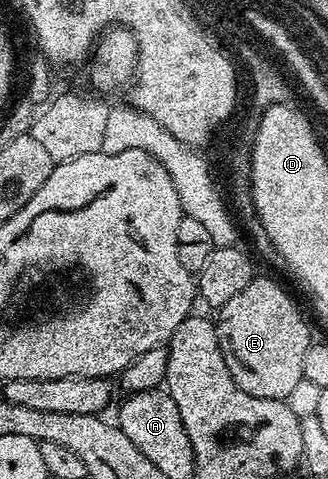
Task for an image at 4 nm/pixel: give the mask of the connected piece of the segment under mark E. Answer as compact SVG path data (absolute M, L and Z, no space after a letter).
M254 278L241 293L232 297L232 301L217 308L216 326L218 340L223 353L226 354L228 373L232 373L236 385L240 385L244 393L252 393L252 397L286 401L298 386L303 386L304 353L308 353L312 342L310 327L306 324L301 309L294 304L293 297L276 280Z

